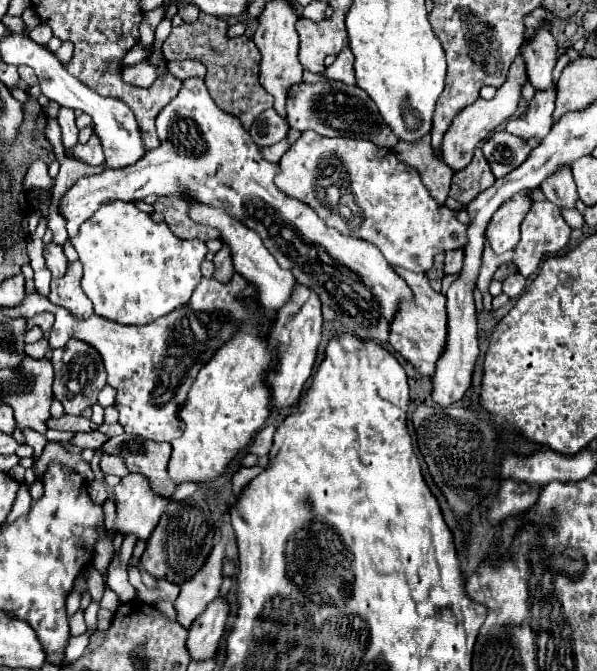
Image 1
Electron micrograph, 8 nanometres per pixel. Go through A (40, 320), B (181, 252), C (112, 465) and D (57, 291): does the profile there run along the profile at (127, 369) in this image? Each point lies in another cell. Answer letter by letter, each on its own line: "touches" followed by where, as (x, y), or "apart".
A: touches (53, 316)
B: touches (150, 322)
C: apart
D: touches (69, 311)

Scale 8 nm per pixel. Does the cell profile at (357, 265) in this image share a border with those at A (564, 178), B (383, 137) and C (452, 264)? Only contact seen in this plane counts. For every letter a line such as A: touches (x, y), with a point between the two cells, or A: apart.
A: apart
B: apart
C: apart

